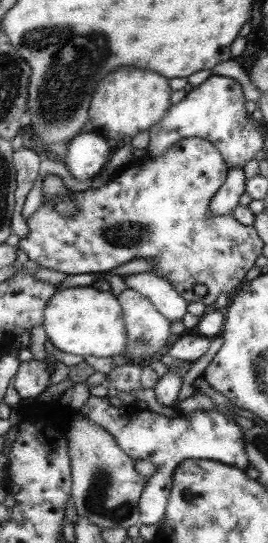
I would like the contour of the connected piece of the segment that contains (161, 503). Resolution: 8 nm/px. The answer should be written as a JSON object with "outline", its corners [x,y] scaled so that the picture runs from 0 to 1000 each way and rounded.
{"outline":[[[332,727],[325,738],[287,762],[313,764],[321,772],[392,790],[422,803],[444,827],[478,842],[504,847],[556,847],[578,867],[545,878],[511,924],[522,961],[541,969],[571,969],[608,954],[623,924],[623,910],[638,897],[638,877],[660,856],[687,847],[716,843],[821,851],[869,856],[884,866],[914,867],[929,855],[914,836],[907,814],[907,788],[858,768],[802,755],[728,755],[705,762],[664,762],[653,768],[593,766],[578,759],[511,759],[481,766],[481,755],[451,759],[451,748],[414,748],[396,729],[358,731]]]}

